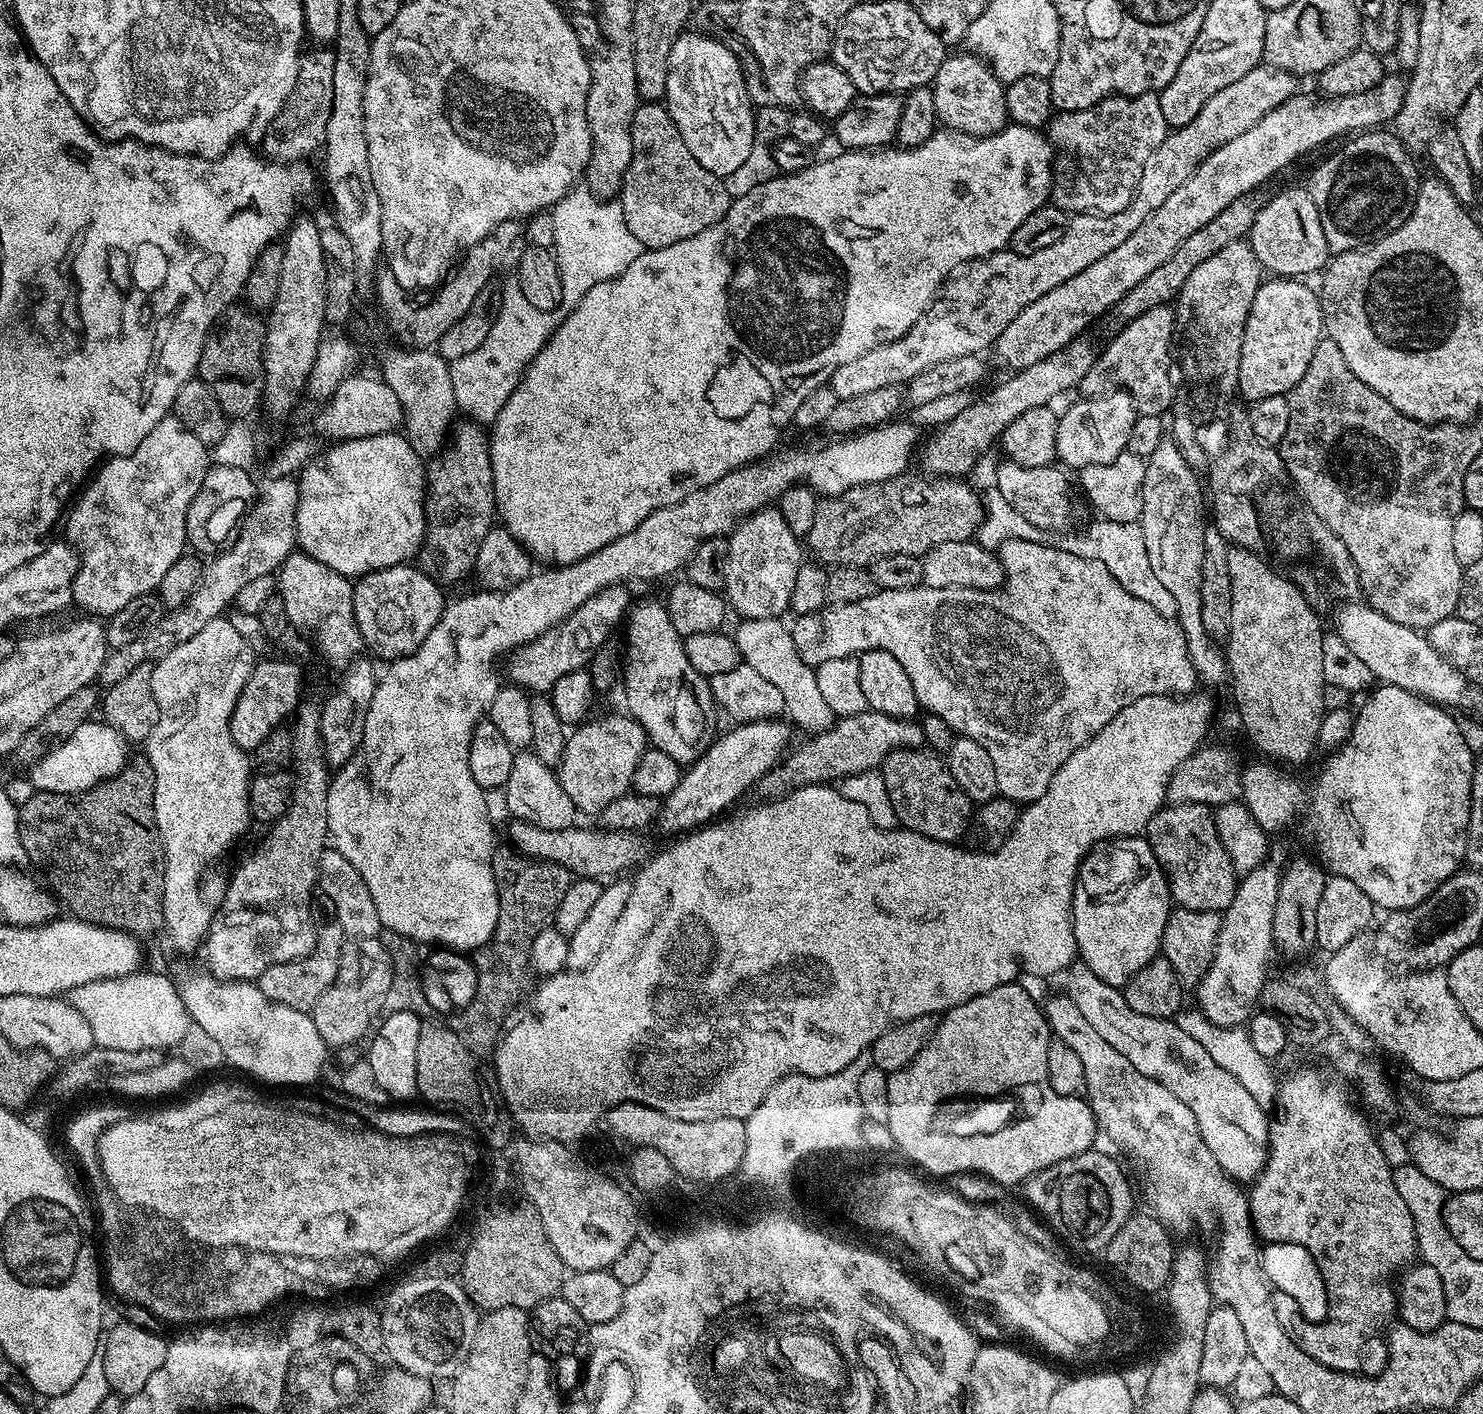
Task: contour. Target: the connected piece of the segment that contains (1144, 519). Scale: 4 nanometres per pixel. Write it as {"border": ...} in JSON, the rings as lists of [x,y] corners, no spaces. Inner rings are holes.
{"border":[[[1166,438],[1146,458],[1144,465],[1146,478],[1142,486],[1142,514],[1138,523],[1142,526],[1142,538],[1146,538],[1146,554],[1150,558],[1150,570],[1174,594],[1176,611],[1174,619],[1180,625],[1182,634],[1186,638],[1186,650],[1190,654],[1190,662],[1194,666],[1199,683],[1220,684],[1225,683],[1229,675],[1226,652],[1223,647],[1220,648],[1215,639],[1209,636],[1206,626],[1202,622],[1202,594],[1200,593],[1200,583],[1202,582],[1202,558],[1204,557],[1204,530],[1206,521],[1204,521],[1204,512],[1206,516],[1206,496],[1200,493],[1202,490],[1202,480],[1196,477],[1197,469],[1188,464],[1188,460],[1180,452],[1179,445],[1174,439]]]}

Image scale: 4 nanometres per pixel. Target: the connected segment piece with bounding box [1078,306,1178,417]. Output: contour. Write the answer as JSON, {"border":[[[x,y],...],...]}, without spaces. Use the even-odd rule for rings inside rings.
{"border":[[[1165,306],[1146,310],[1138,318],[1127,321],[1124,328],[1108,344],[1108,349],[1096,357],[1096,364],[1086,374],[1078,386],[1085,397],[1103,396],[1117,389],[1128,392],[1141,416],[1163,417],[1173,406],[1178,396],[1178,388],[1173,383],[1167,359],[1174,353],[1174,312]],[[1165,412],[1165,413],[1164,413]]]}

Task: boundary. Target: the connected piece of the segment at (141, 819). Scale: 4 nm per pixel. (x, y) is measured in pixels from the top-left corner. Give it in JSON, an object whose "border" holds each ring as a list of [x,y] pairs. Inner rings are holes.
{"border":[[[129,763],[117,776],[95,784],[85,792],[54,794],[33,791],[32,797],[24,805],[21,803],[18,811],[23,855],[28,855],[38,867],[48,871],[48,880],[53,884],[51,887],[63,903],[64,900],[68,903],[67,911],[87,923],[144,938],[151,932],[161,931],[164,901],[162,876],[158,871],[158,852],[154,847],[152,769],[140,764]]]}

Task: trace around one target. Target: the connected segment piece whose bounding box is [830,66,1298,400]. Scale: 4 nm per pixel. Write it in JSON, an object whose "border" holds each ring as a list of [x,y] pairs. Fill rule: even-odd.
{"border":[[[1261,66],[1250,70],[1246,78],[1238,78],[1238,82],[1230,82],[1230,86],[1218,90],[1218,94],[1214,94],[1214,98],[1210,98],[1210,102],[1206,102],[1202,110],[1198,110],[1198,114],[1194,114],[1194,118],[1186,126],[1169,131],[1162,146],[1158,146],[1158,150],[1150,154],[1150,162],[1146,162],[1142,170],[1140,187],[1132,196],[1130,206],[1126,206],[1126,210],[1109,216],[1073,215],[1069,219],[1066,234],[1058,238],[1054,246],[1046,246],[1046,250],[1038,250],[1038,254],[1033,256],[1023,256],[1005,250],[975,261],[967,270],[961,271],[955,278],[945,283],[935,302],[925,310],[922,318],[918,318],[918,322],[914,322],[914,326],[910,326],[906,335],[889,344],[878,346],[867,354],[862,354],[862,358],[854,358],[854,362],[846,362],[846,366],[838,366],[838,370],[834,370],[830,381],[836,399],[855,398],[858,394],[866,394],[869,390],[879,390],[882,386],[906,386],[915,376],[942,362],[950,362],[954,358],[963,356],[984,354],[987,348],[989,351],[1002,334],[1002,330],[1006,330],[1006,326],[1010,326],[1010,322],[1014,322],[1014,318],[1018,318],[1018,314],[1022,314],[1022,310],[1026,310],[1030,302],[1038,302],[1042,294],[1050,294],[1054,286],[1062,286],[1066,278],[1074,278],[1074,274],[1082,274],[1086,266],[1098,262],[1098,258],[1106,258],[1110,250],[1122,246],[1122,242],[1126,242],[1126,238],[1130,238],[1130,234],[1134,234],[1134,230],[1138,230],[1138,226],[1142,226],[1142,222],[1146,222],[1146,218],[1150,218],[1150,214],[1154,214],[1154,210],[1158,210],[1158,206],[1162,206],[1162,202],[1166,202],[1166,198],[1170,198],[1170,194],[1174,194],[1174,190],[1178,190],[1178,186],[1182,186],[1182,182],[1186,182],[1186,178],[1194,174],[1196,167],[1208,157],[1210,152],[1226,146],[1226,142],[1238,138],[1238,134],[1246,134],[1246,130],[1262,122],[1262,118],[1266,118],[1270,110],[1282,106],[1282,102],[1297,95],[1296,84],[1298,84],[1297,77],[1291,76],[1286,70]]]}

